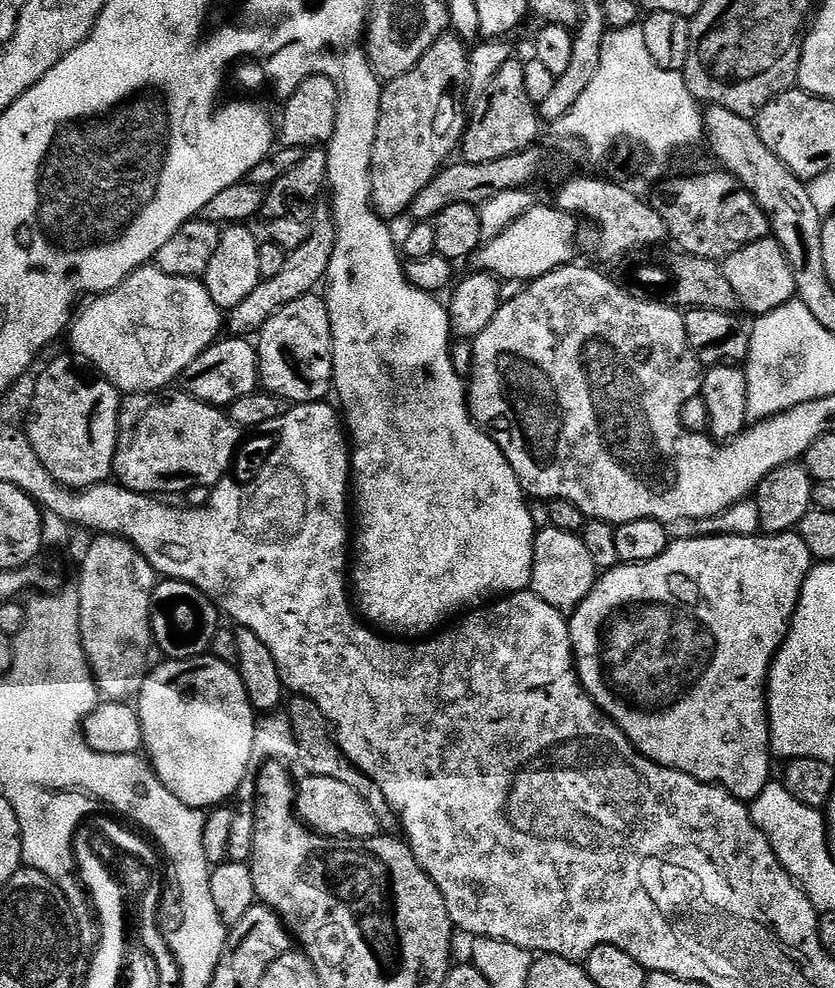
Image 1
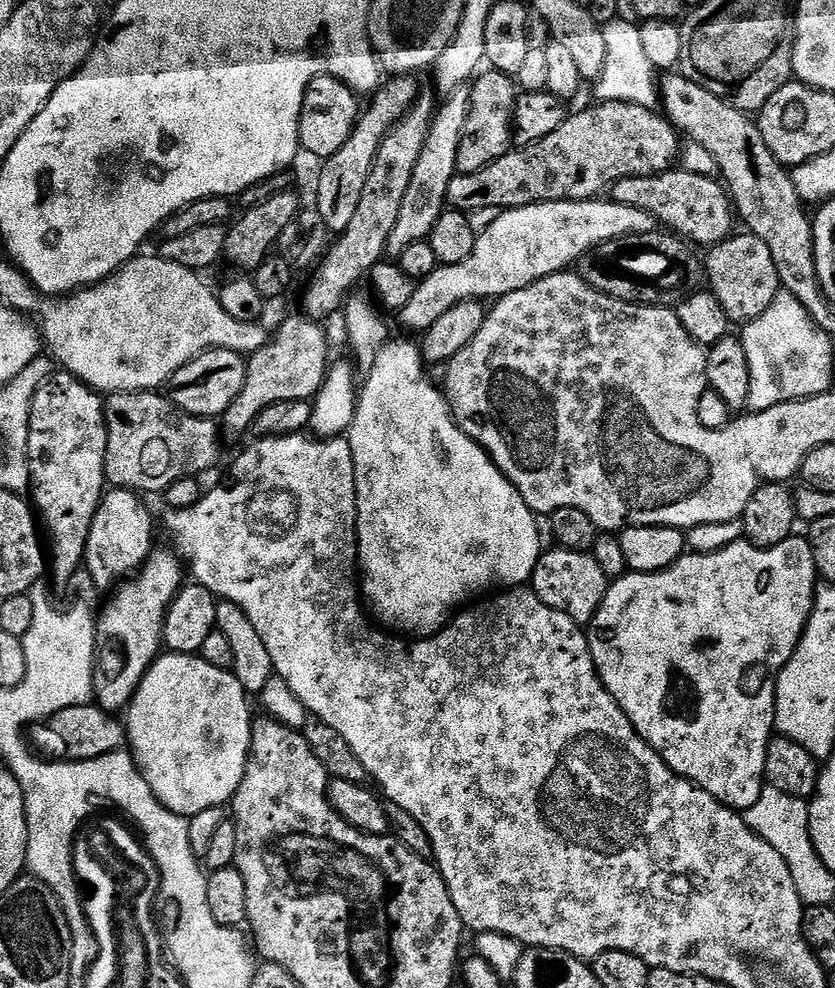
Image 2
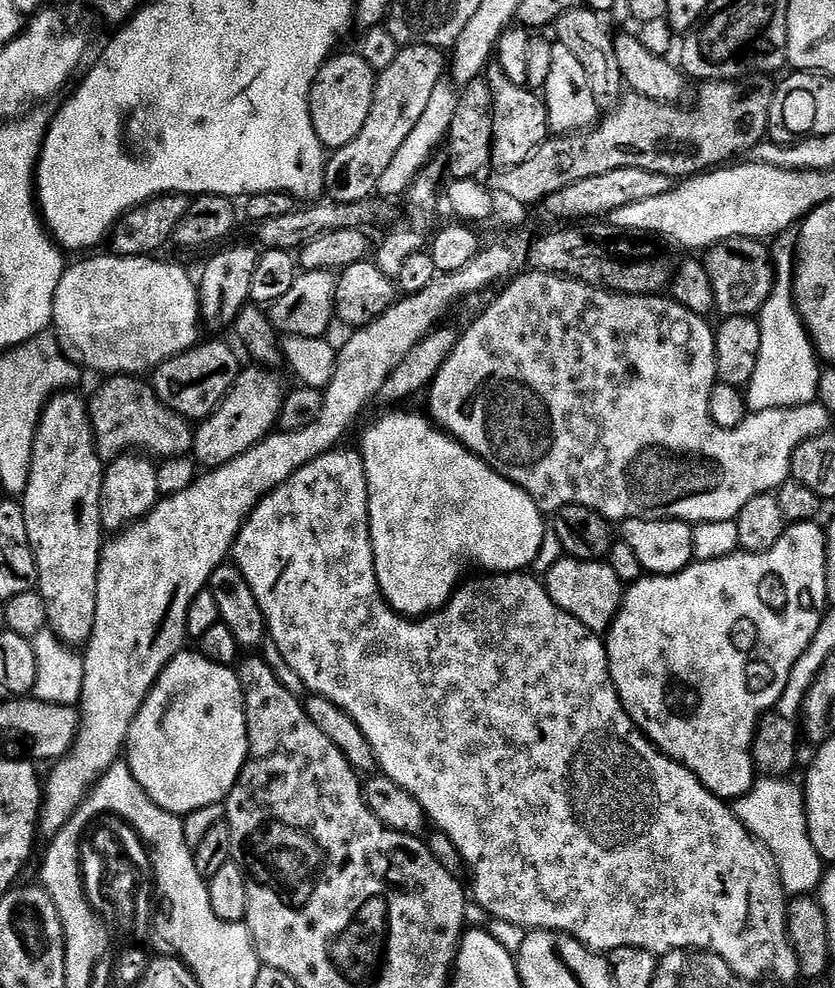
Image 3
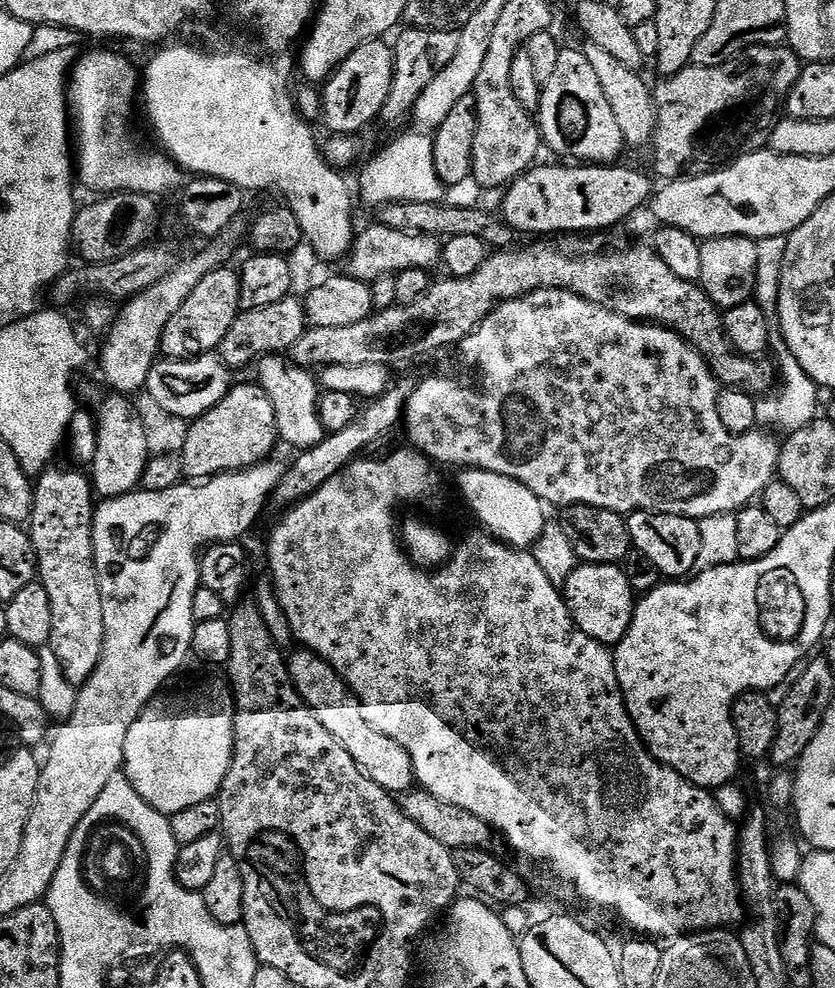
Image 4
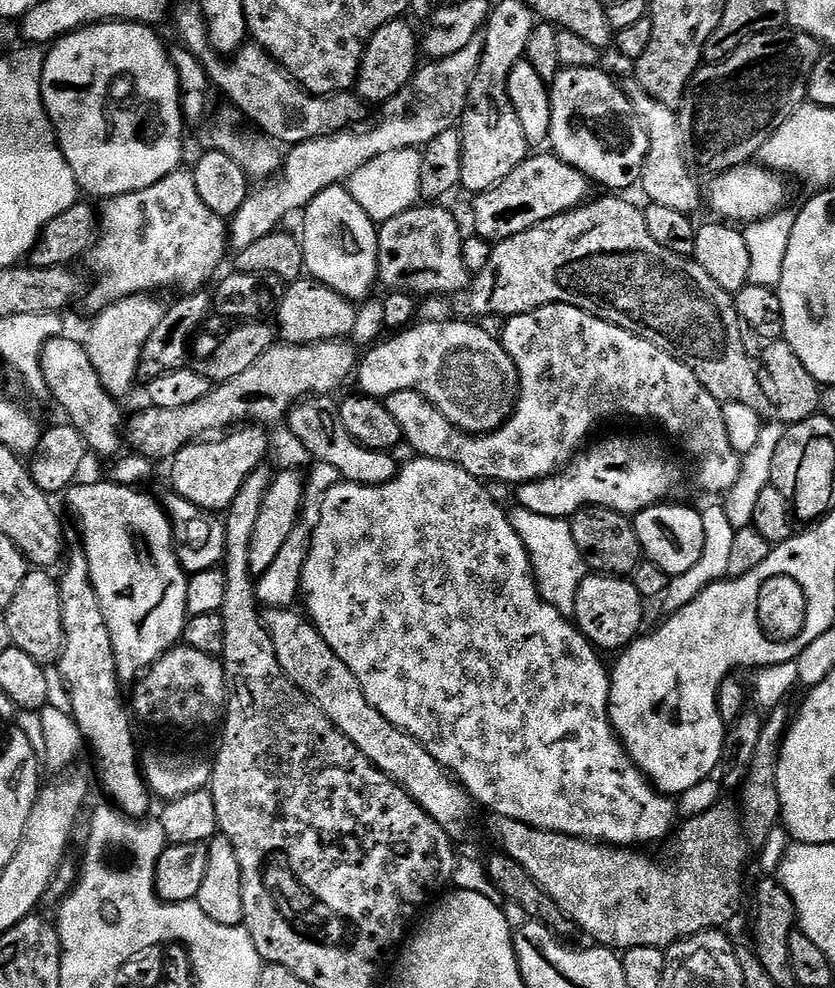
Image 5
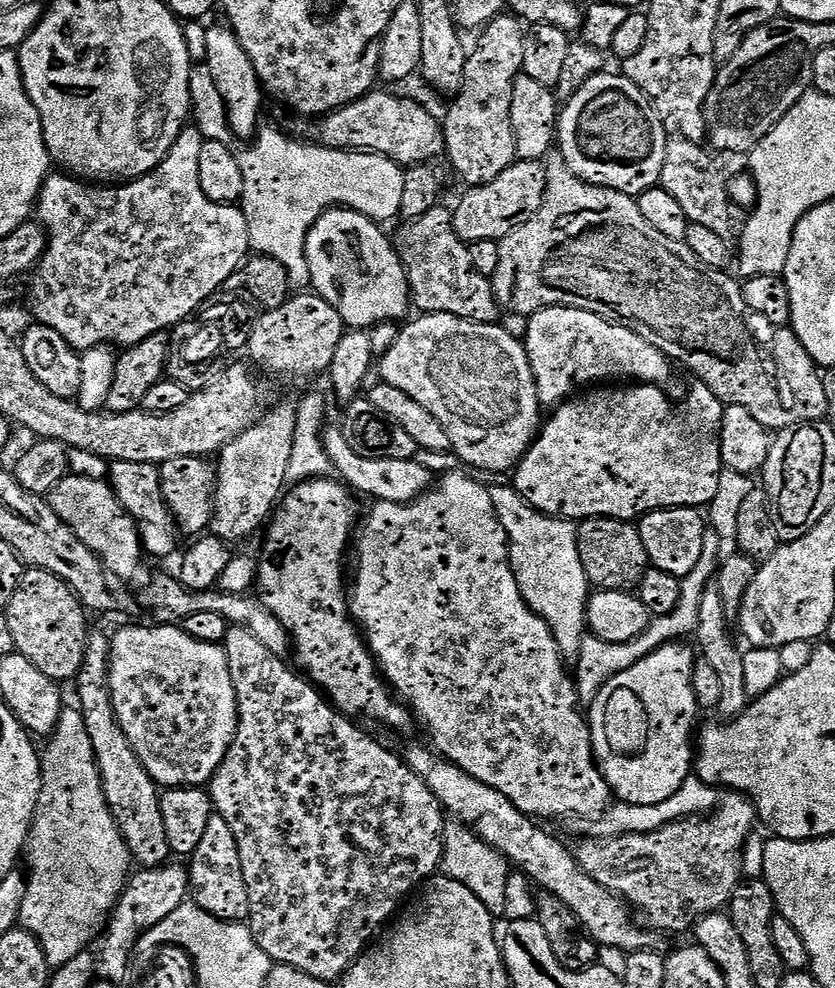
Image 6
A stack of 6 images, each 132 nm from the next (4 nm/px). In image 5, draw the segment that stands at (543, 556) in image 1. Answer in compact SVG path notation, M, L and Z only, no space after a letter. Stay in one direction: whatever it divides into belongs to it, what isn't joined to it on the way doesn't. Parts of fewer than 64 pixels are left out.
M589 574L578 586L574 623L597 649L623 650L641 635L646 624L646 601L638 594L631 579L623 576Z

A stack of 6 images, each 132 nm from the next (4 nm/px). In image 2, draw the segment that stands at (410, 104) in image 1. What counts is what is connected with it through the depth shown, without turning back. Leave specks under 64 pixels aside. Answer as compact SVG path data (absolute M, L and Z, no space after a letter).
M421 91L412 108L382 138L382 146L378 146L378 152L366 178L366 186L362 186L362 200L358 202L358 211L354 213L350 226L346 226L346 230L331 241L330 247L315 265L316 273L304 292L302 308L303 315L311 320L324 322L327 321L327 316L332 316L335 312L337 315L355 289L352 287L363 276L365 279L375 264L385 259L388 239L398 219L402 198L406 195L410 176L414 166L418 164L418 154L422 154L426 134L432 125L433 116L436 115L438 100L435 100L437 97L431 91L429 92Z

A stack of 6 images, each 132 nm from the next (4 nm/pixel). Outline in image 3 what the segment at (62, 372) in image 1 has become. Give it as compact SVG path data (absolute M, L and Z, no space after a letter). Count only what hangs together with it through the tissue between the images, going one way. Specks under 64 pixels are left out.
M58 392L44 407L37 422L29 484L22 491L22 507L26 534L36 559L38 591L46 602L48 628L62 643L84 646L94 630L102 547L100 495L106 464L96 452L88 400L76 392Z

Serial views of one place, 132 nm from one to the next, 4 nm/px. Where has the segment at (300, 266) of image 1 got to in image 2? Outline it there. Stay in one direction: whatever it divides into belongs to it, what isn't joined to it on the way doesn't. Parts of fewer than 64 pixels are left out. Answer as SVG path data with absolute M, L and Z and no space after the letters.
M411 75L393 76L385 79L375 92L371 93L368 106L363 109L357 119L356 129L350 134L346 146L338 150L329 160L323 161L320 177L316 180L315 211L320 213L322 222L328 227L329 233L339 234L350 226L354 213L358 211L358 202L362 200L362 186L366 186L366 178L370 166L382 146L382 138L412 108L418 95L418 87Z

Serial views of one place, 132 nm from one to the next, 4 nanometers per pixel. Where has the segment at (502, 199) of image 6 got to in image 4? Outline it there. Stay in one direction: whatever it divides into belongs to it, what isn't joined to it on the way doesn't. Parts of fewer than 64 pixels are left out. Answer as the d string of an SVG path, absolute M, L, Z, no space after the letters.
M589 163L563 168L560 164L542 164L529 168L503 193L504 201L498 212L513 233L529 232L532 238L552 238L555 232L600 232L630 219L654 195L653 177L636 168Z

